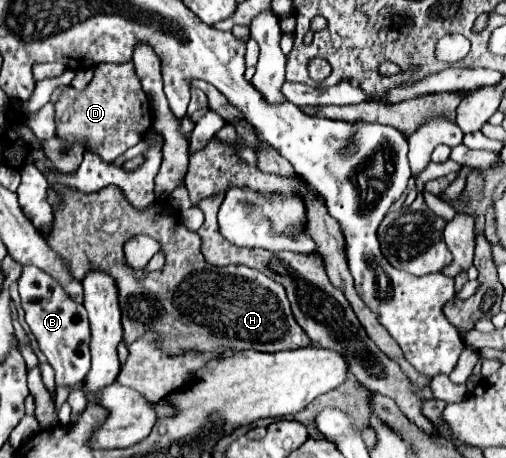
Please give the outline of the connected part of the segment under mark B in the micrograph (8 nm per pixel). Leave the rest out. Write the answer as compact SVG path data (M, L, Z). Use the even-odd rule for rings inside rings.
M26 266L18 280L18 290L22 298L22 308L26 312L26 322L36 336L40 350L46 354L48 364L56 372L58 386L76 386L84 380L90 370L90 328L88 316L82 304L76 304L68 294L56 284L56 280L34 266Z

